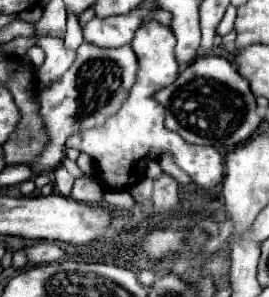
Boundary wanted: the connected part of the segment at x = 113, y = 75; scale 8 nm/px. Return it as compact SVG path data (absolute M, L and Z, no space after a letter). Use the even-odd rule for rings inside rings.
M84 41L76 49L76 59L70 65L70 69L60 79L52 81L40 91L40 107L42 107L40 113L44 117L44 125L50 135L50 145L42 151L42 155L36 161L32 161L38 173L42 169L56 167L62 161L64 157L62 147L70 135L80 133L84 129L100 127L110 115L114 115L120 109L122 101L130 93L130 87L134 85L136 69L138 63L130 45L104 49L92 47L92 43Z

